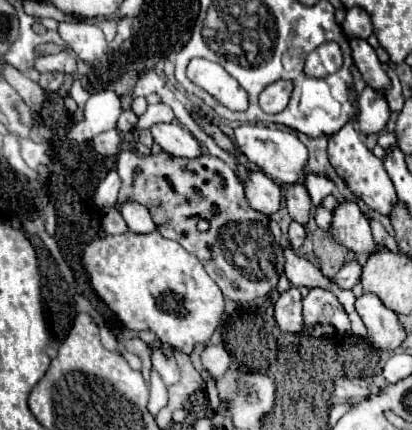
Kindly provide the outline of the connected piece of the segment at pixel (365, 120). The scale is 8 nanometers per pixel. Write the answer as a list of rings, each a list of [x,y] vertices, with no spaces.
[[[367,86],[361,94],[359,94],[359,128],[365,134],[373,134],[379,132],[381,128],[385,128],[391,108],[387,104],[387,98],[383,98],[375,88]]]

